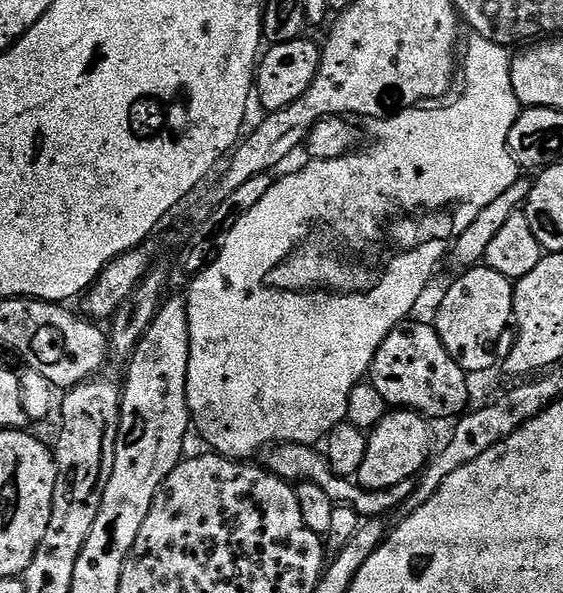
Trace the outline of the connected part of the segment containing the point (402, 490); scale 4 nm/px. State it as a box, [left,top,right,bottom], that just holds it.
[263,443,415,520]

